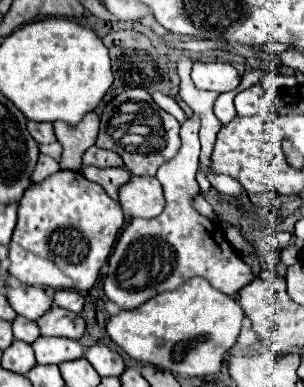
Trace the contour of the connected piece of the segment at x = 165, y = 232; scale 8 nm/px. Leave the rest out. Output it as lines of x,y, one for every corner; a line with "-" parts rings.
191,114
187,118
187,122
181,126
181,148
177,152
175,158
171,158
169,162
165,162
159,172
157,172
157,180
163,186
163,192
167,196
167,208
151,220
141,220
141,218
133,218
123,234
119,236
113,254
109,256
109,274
105,276
105,294
109,300
113,300
119,308
123,310
133,310
139,304
147,302
149,298
167,292
167,290
175,290
177,286
181,286
185,280
193,278
193,276
201,276
205,280
209,280
217,290
223,290
227,296
237,294
243,286
251,284
255,280
251,266
243,262
243,256
227,242
225,238
225,230
221,224
201,216
195,208
193,208
193,198
199,194
199,186
195,180
195,172
197,172
197,162
199,162
199,118
195,114

